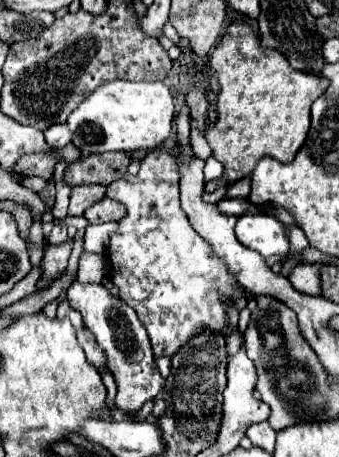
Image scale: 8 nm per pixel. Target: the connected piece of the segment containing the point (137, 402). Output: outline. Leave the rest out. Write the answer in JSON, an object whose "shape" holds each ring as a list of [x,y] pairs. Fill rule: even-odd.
{"shape":[[[74,282],[68,288],[68,304],[82,314],[84,326],[94,334],[96,342],[106,352],[106,368],[112,372],[118,388],[114,406],[126,414],[138,414],[144,402],[156,398],[166,384],[166,380],[160,376],[154,364],[144,324],[138,320],[132,308],[128,308],[118,296],[110,296],[110,292],[102,284]]]}

